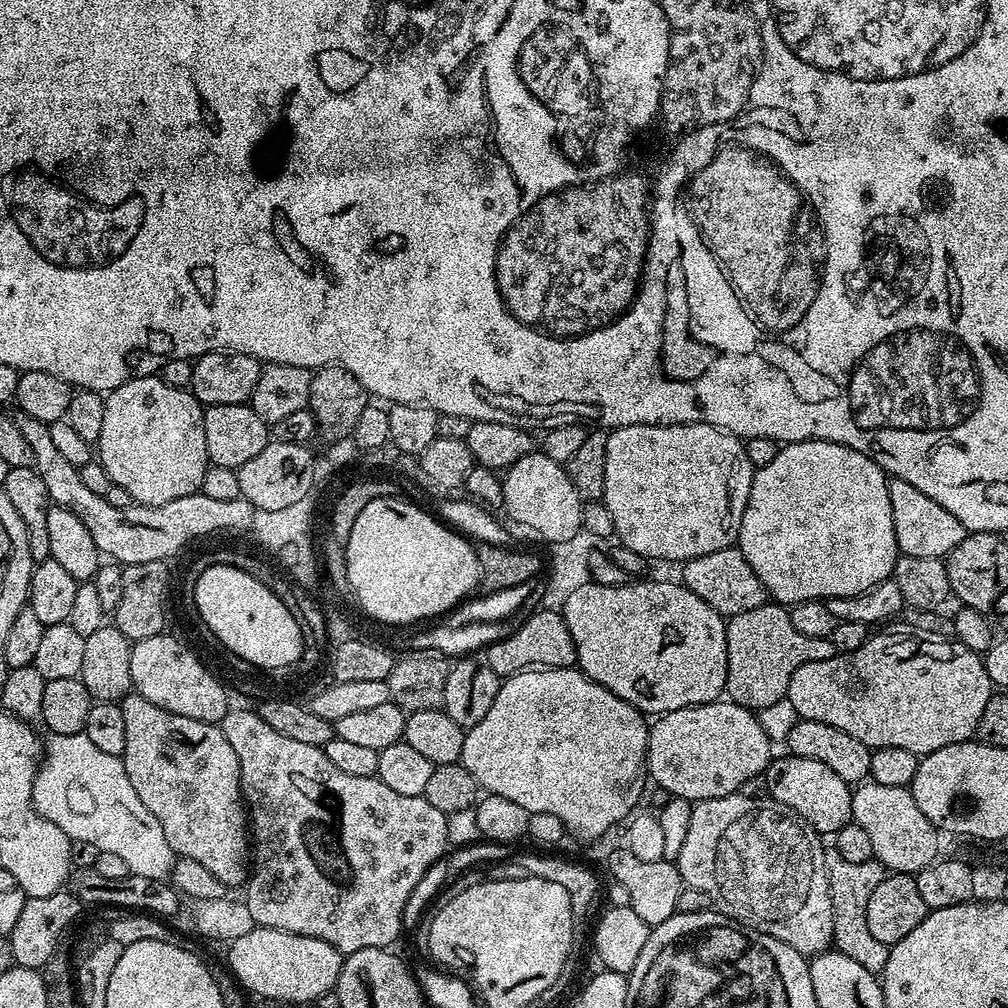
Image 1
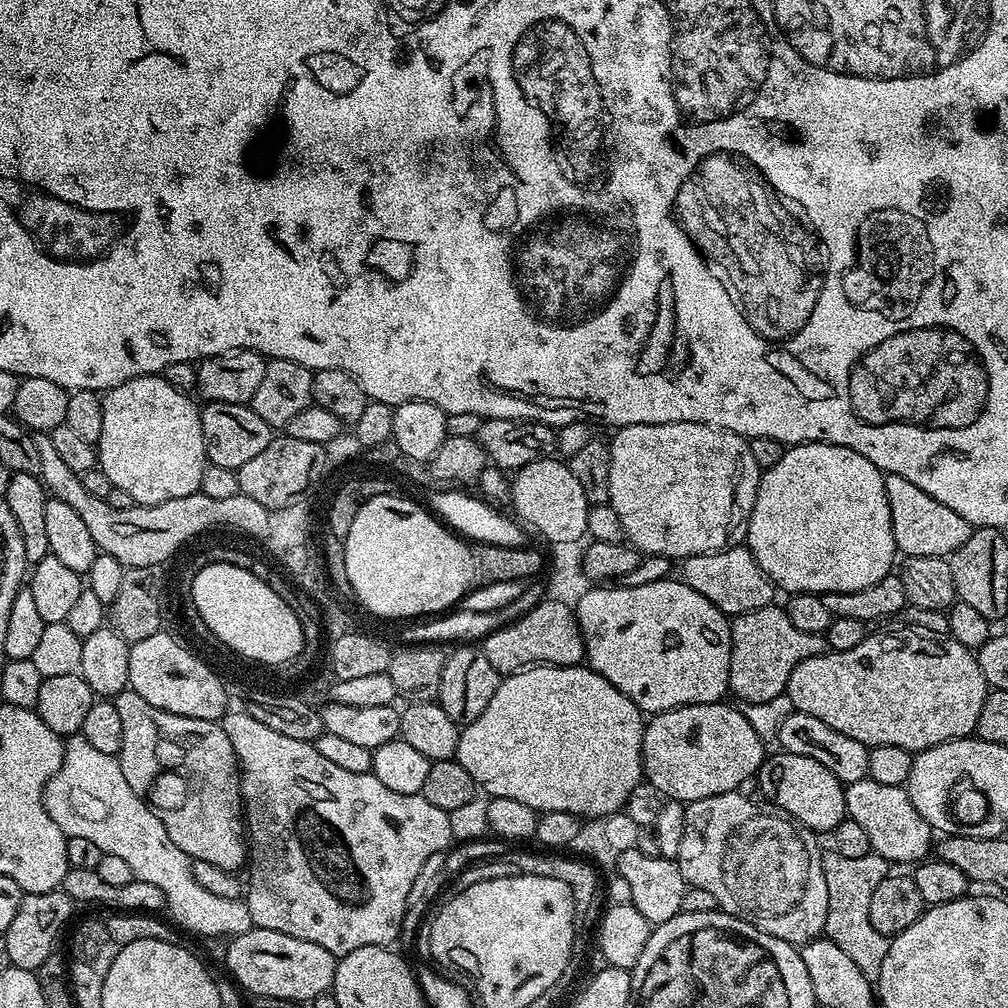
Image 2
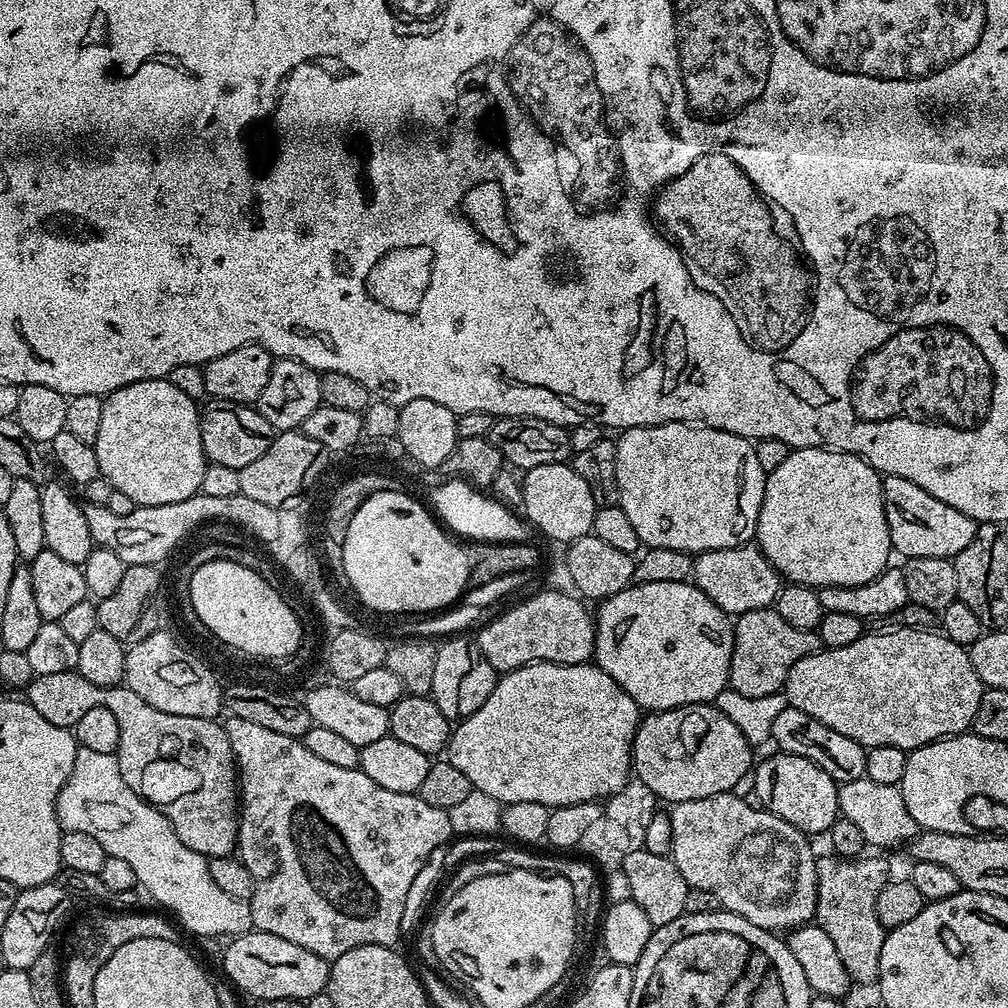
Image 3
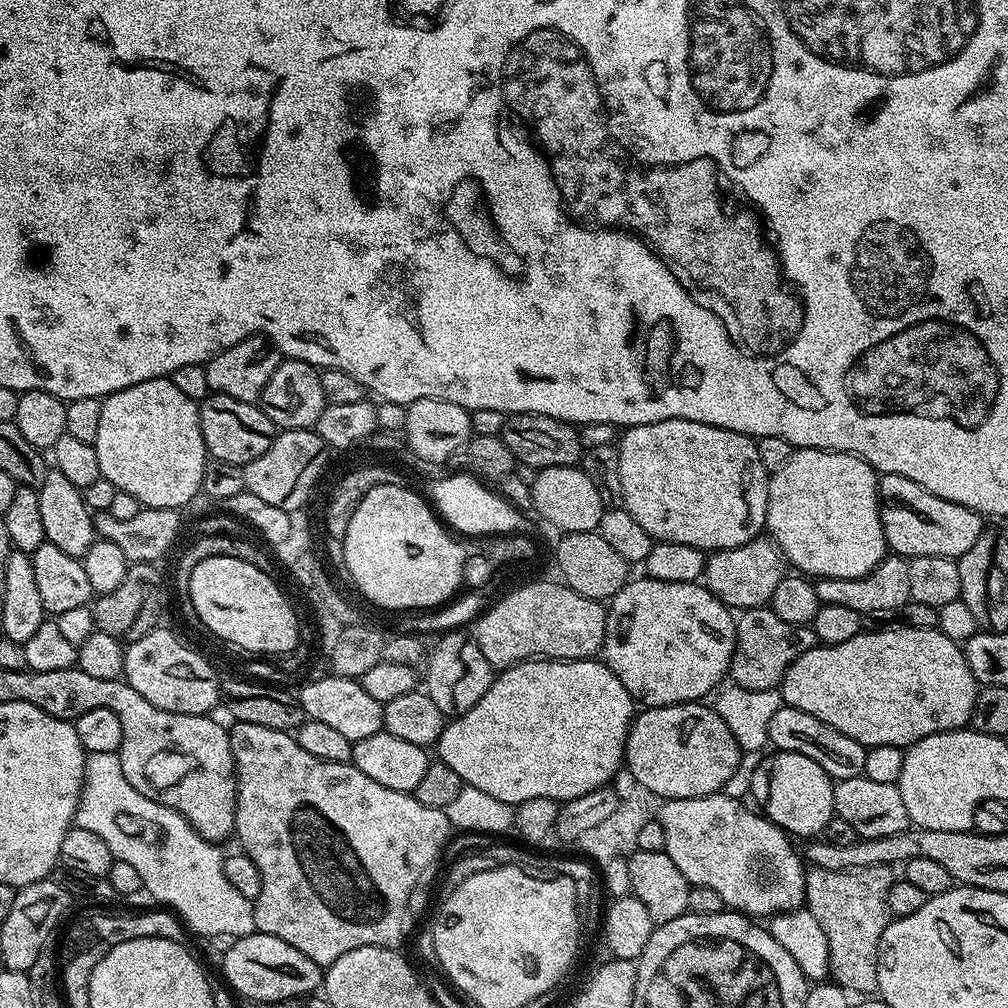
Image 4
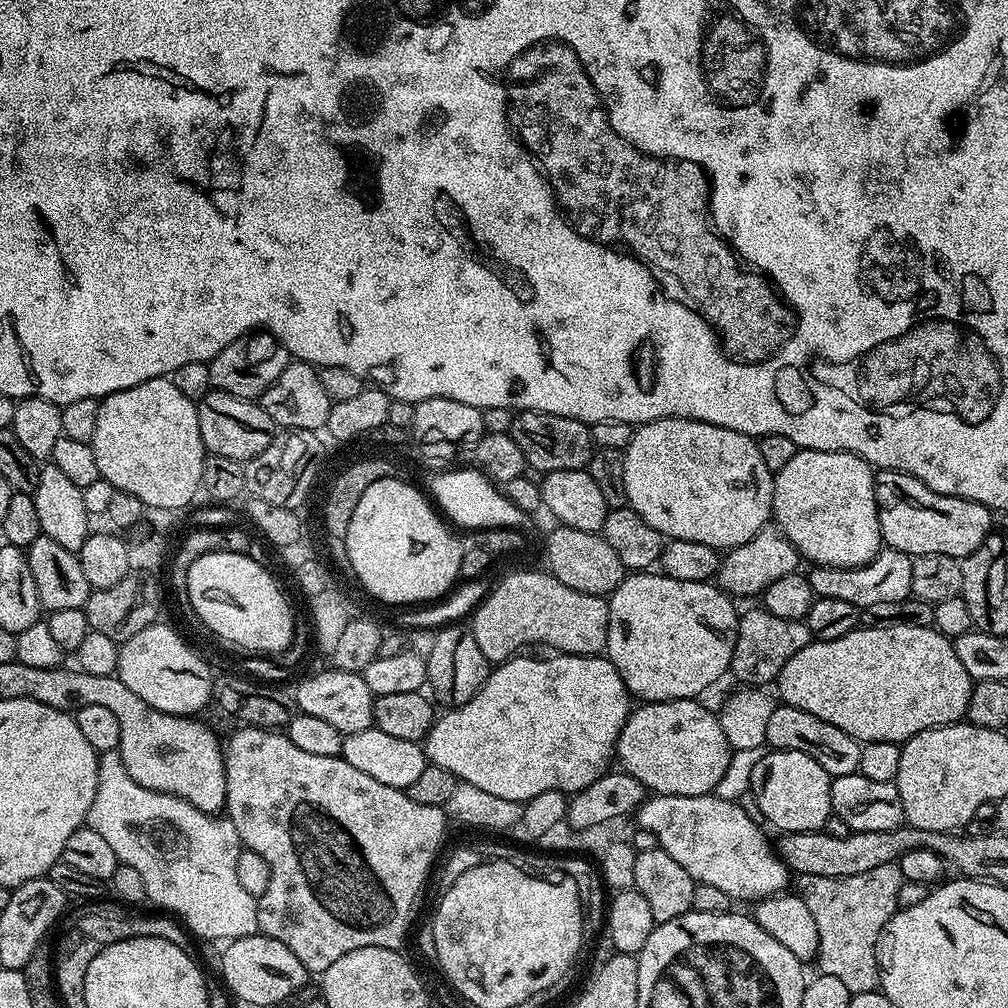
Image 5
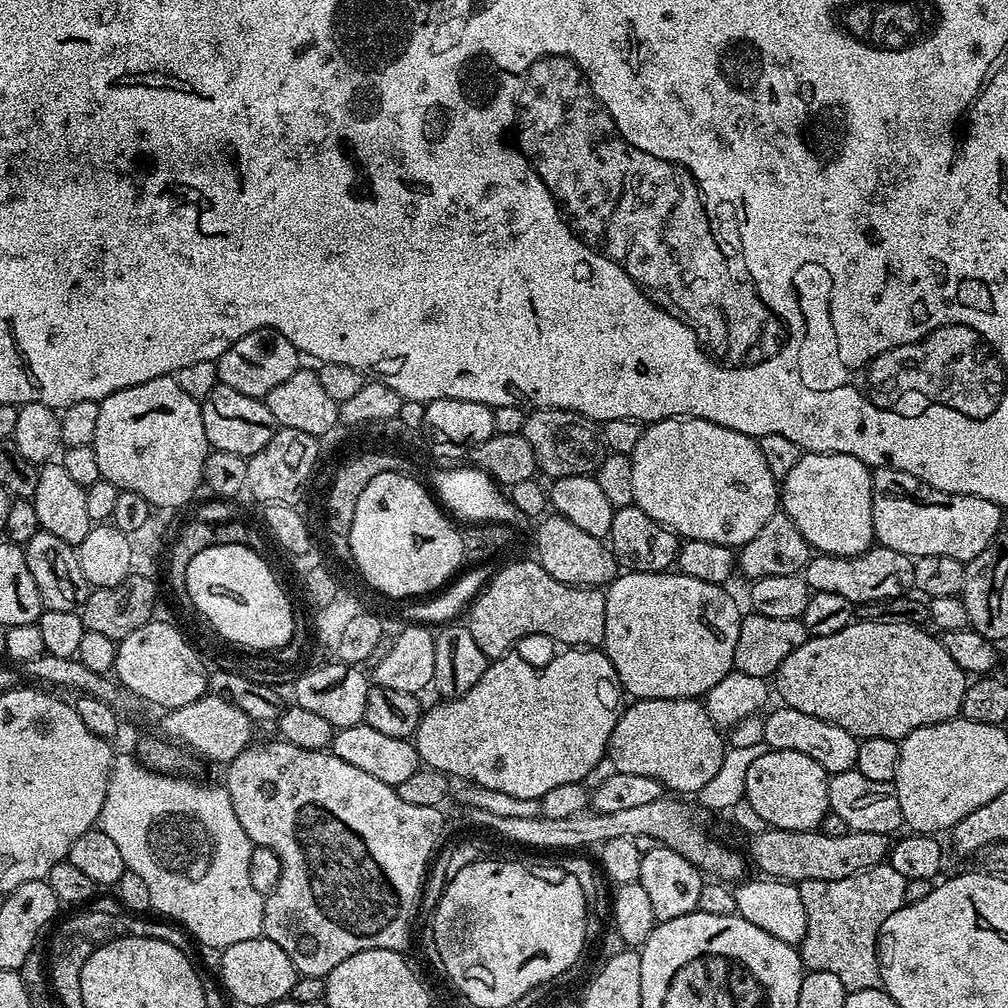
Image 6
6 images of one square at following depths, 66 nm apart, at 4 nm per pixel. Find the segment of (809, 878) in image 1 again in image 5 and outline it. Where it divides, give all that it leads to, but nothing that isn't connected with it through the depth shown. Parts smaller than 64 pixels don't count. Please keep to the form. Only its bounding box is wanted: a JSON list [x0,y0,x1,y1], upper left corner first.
[634,794,790,902]

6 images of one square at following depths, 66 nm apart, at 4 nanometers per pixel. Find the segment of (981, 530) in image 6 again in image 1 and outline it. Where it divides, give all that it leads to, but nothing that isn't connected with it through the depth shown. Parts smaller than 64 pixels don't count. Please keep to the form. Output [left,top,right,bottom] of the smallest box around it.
[888,478,966,560]

